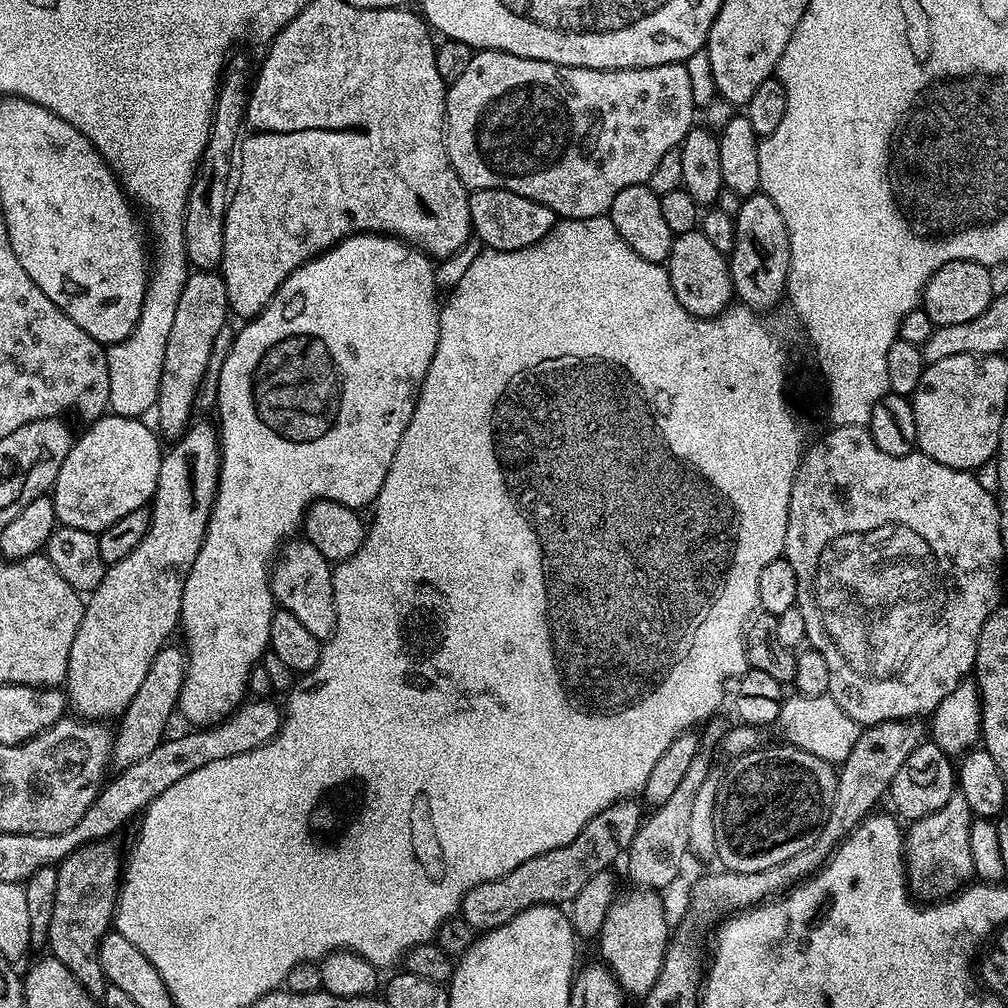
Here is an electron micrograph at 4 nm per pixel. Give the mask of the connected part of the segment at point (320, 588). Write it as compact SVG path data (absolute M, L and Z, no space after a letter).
M293 538L283 545L282 555L270 572L273 601L283 611L294 614L294 618L298 618L298 622L302 622L302 626L306 626L306 630L310 630L310 634L322 642L327 641L336 628L332 569L333 565L325 556L318 554L310 541Z

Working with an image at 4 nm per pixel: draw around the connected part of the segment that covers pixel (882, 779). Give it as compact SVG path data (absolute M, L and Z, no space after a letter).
M923 719L887 720L881 724L869 724L863 729L854 742L854 750L844 763L839 765L836 777L836 793L834 806L830 810L830 818L822 830L822 834L802 854L794 854L786 862L778 866L770 866L757 872L730 872L719 870L704 876L692 888L692 912L700 920L712 920L719 912L743 910L757 904L763 904L769 898L783 893L793 882L799 882L823 868L824 861L836 851L856 825L877 807L880 795L887 793L894 782L894 774L902 767L902 762L910 758L910 754L925 739L926 724Z

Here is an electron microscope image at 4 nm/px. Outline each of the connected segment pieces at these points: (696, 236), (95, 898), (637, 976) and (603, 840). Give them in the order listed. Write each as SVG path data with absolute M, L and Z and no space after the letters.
M700 230L687 232L675 237L672 249L666 261L670 286L686 306L686 310L695 316L716 316L733 303L732 270L727 255L714 248L713 243L704 237Z
M112 842L87 844L60 861L56 872L57 889L47 947L93 998L99 998L106 987L100 965L100 940L114 924L116 897L122 879L122 856L116 853Z
M633 887L632 892L622 891L609 906L609 913L598 935L599 959L612 971L620 989L629 997L643 998L658 982L664 955L670 943L668 916L659 895L646 894L645 889Z
M636 798L619 800L606 806L602 814L594 814L594 818L582 826L574 842L566 842L566 846L558 850L546 850L546 854L538 854L522 862L522 866L510 870L510 874L502 878L474 886L474 890L464 895L459 915L477 933L483 934L498 926L506 926L506 922L522 914L522 910L530 910L539 904L567 905L576 894L581 893L582 886L594 874L609 871L613 867L611 864L619 856L621 859L630 842L634 842L634 834L638 834L642 823L640 808L641 801Z

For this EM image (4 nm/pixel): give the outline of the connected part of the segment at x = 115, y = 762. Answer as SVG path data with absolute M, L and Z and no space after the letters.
M169 642L162 650L158 650L158 654L154 654L154 662L150 662L150 670L146 670L146 679L142 681L142 686L138 686L138 694L134 694L134 698L128 703L128 709L119 717L117 724L120 725L114 728L112 737L110 764L113 769L134 766L134 762L146 758L146 754L150 754L150 750L154 750L154 746L165 739L164 727L167 726L172 712L174 716L177 711L188 665L185 649L180 646L175 648L174 644Z

